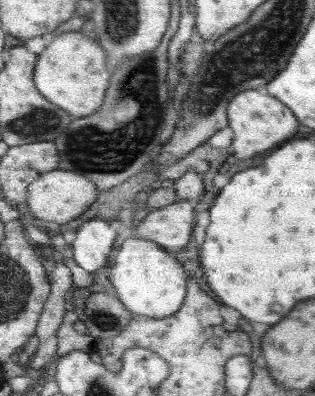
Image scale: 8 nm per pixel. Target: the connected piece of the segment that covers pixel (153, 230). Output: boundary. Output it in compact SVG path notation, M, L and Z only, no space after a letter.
M178 200L151 211L135 227L133 235L155 242L165 252L179 252L189 242L195 221L194 203Z

